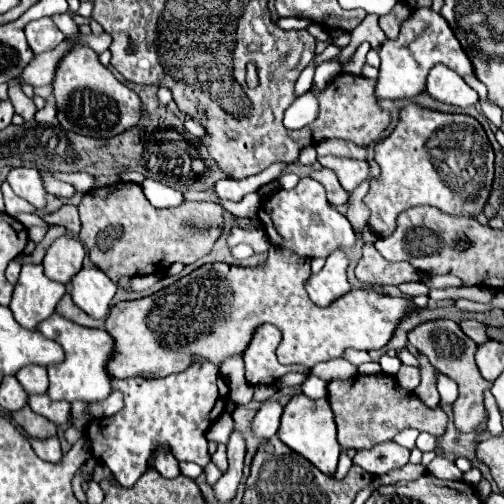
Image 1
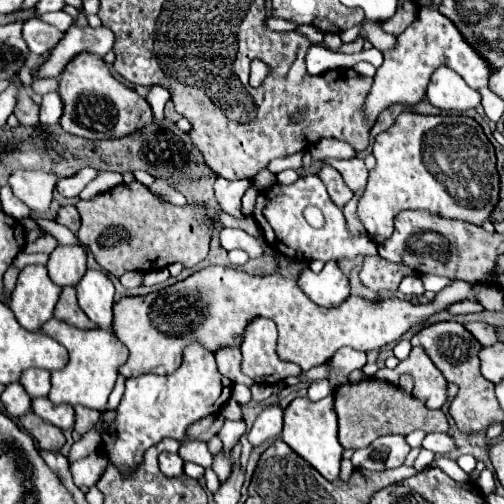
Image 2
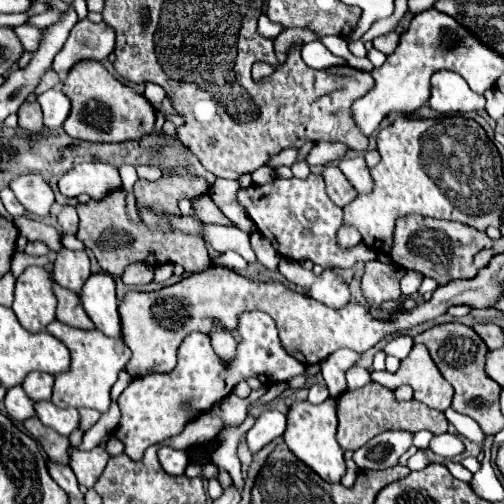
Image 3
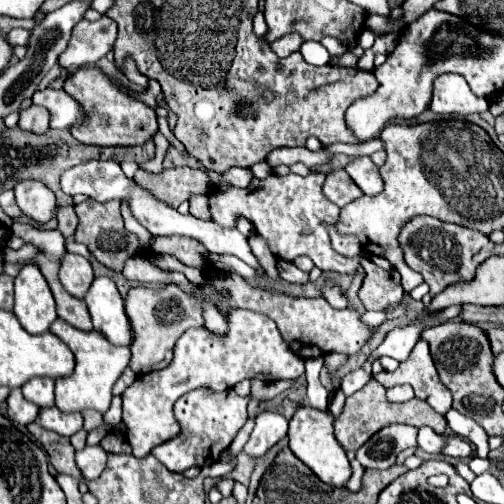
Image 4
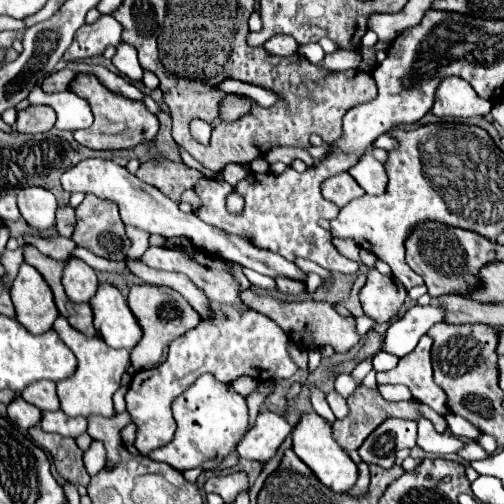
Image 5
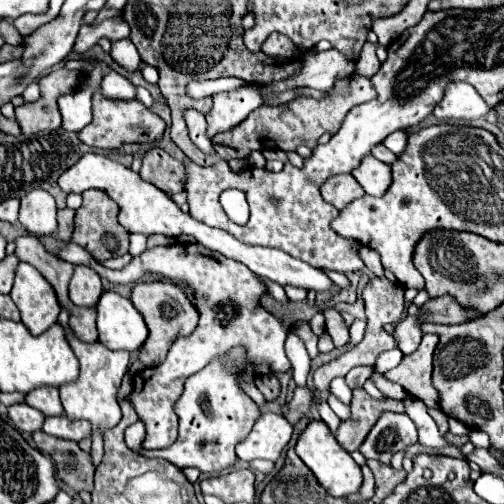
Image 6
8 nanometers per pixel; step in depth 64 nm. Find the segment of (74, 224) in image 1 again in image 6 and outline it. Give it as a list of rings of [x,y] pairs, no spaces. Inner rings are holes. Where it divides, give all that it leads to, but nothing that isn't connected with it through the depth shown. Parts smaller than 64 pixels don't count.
[[[64,208],[58,210],[58,238],[66,242],[70,240],[70,236],[72,236],[72,210]]]

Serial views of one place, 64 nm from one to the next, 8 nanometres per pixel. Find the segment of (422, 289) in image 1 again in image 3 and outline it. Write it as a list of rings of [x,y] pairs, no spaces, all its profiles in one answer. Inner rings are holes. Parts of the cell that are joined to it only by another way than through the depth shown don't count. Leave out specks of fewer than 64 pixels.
[[[408,270],[408,272],[404,274],[404,278],[400,280],[402,294],[404,294],[404,296],[412,296],[412,294],[416,294],[416,292],[418,292],[418,288],[420,288],[420,284],[422,284],[422,278],[424,278],[422,274]]]

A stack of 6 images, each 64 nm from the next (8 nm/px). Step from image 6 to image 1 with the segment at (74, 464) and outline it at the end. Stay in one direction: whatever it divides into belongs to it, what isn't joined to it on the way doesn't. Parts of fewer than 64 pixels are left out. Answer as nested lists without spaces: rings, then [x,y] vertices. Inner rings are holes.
[[[28,406],[8,414],[10,420],[20,426],[26,434],[34,436],[34,438],[48,438],[48,436],[56,436],[56,424],[52,424],[50,420],[46,420],[44,416],[32,412]]]

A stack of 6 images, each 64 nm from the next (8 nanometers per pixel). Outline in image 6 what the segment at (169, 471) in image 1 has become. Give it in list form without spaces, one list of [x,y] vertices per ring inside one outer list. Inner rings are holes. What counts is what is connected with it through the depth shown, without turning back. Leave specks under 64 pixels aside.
[[[218,360],[204,368],[200,374],[190,376],[182,396],[174,404],[174,412],[180,420],[178,440],[164,450],[141,449],[140,454],[146,458],[164,458],[176,468],[192,466],[200,472],[220,472],[232,466],[236,462],[236,444],[248,436],[256,418],[260,416],[258,406],[238,386],[240,378],[254,380],[254,376],[256,372],[250,364],[230,374]]]

